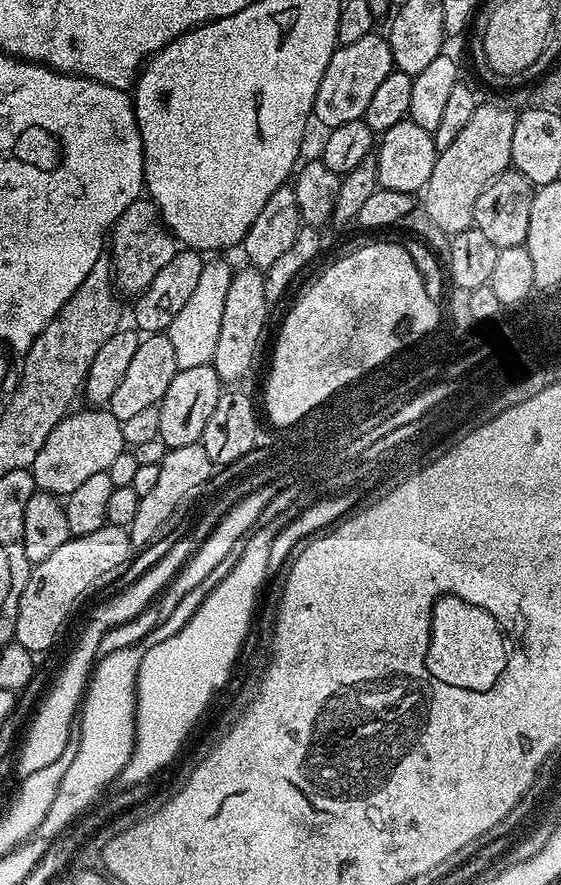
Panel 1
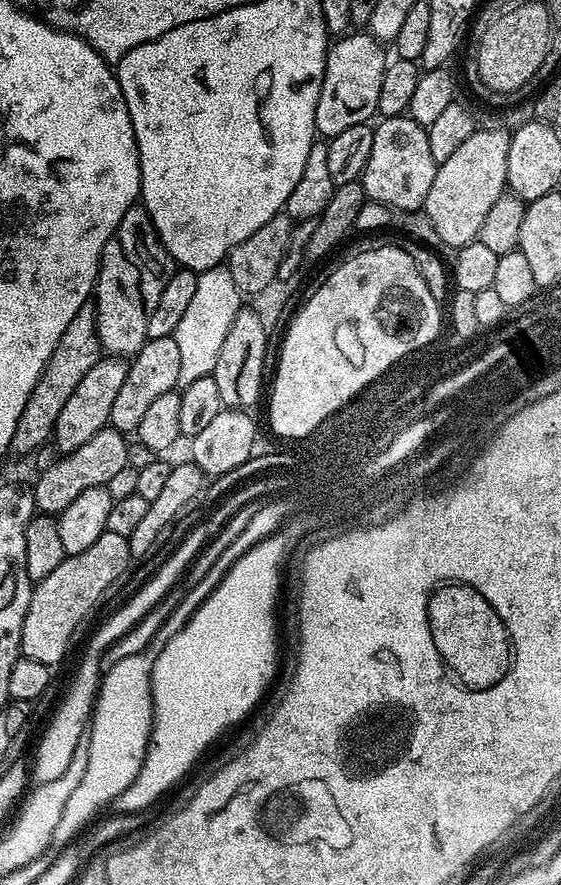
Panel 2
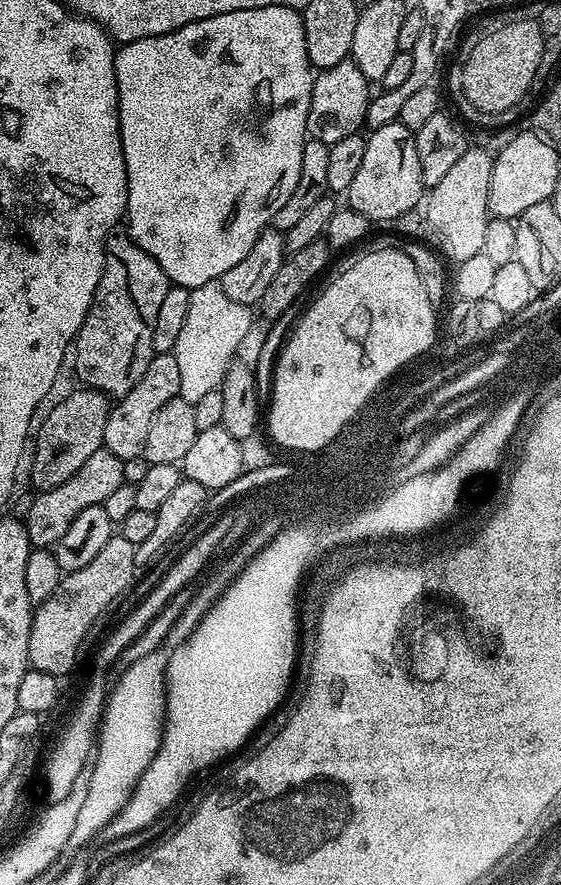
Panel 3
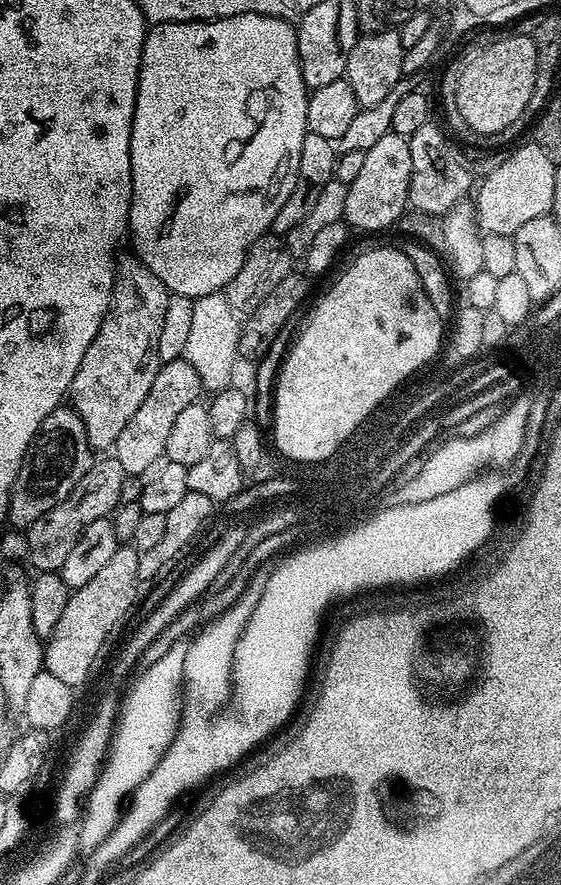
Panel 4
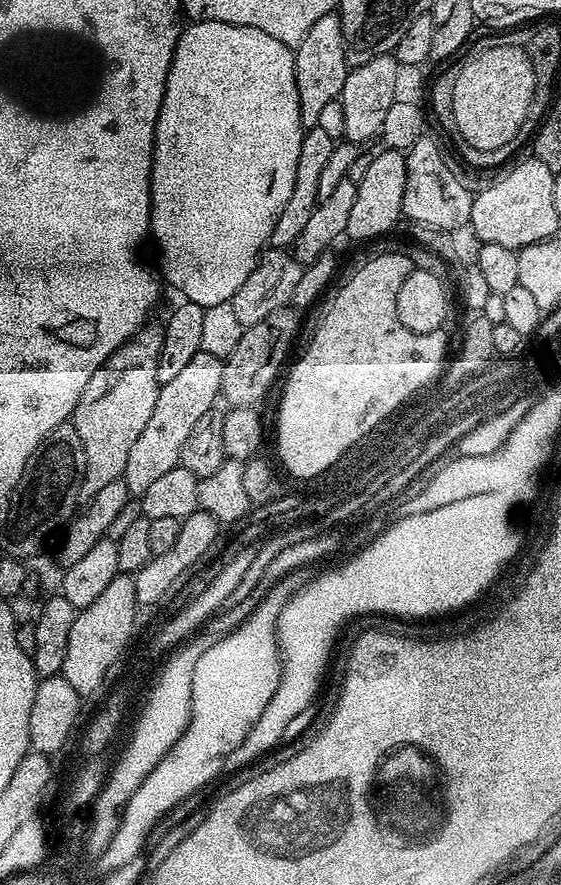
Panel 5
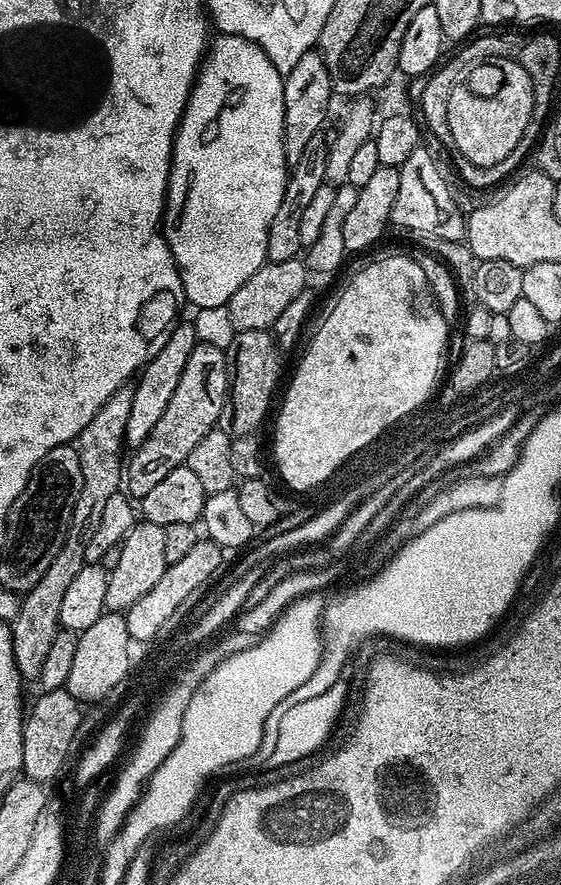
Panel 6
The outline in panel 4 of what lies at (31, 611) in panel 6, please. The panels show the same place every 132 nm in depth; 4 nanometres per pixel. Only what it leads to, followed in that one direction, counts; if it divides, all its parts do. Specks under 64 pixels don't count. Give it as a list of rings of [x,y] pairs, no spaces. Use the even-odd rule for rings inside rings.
[[[135,254],[121,255],[116,265],[116,285],[112,288],[112,302],[104,315],[102,326],[90,342],[90,350],[74,374],[70,389],[70,404],[86,426],[88,444],[97,453],[115,449],[118,434],[126,422],[134,418],[138,406],[150,394],[154,374],[161,366],[158,337],[162,335],[162,322],[166,319],[168,287],[151,272]]]

